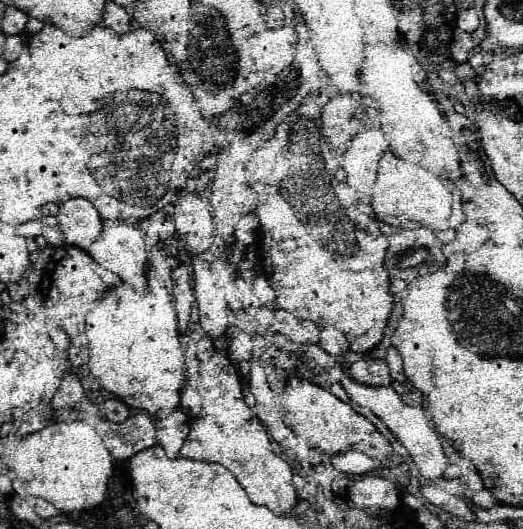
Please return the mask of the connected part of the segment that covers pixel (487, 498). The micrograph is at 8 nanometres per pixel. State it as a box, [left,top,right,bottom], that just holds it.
[471,488,496,509]

